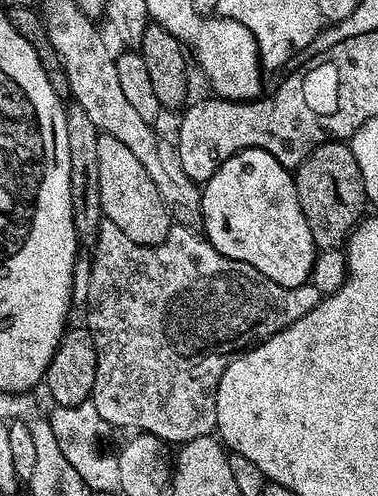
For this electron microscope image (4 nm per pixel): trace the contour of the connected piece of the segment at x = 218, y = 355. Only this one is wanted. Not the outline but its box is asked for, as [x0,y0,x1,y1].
[86,220,322,444]

